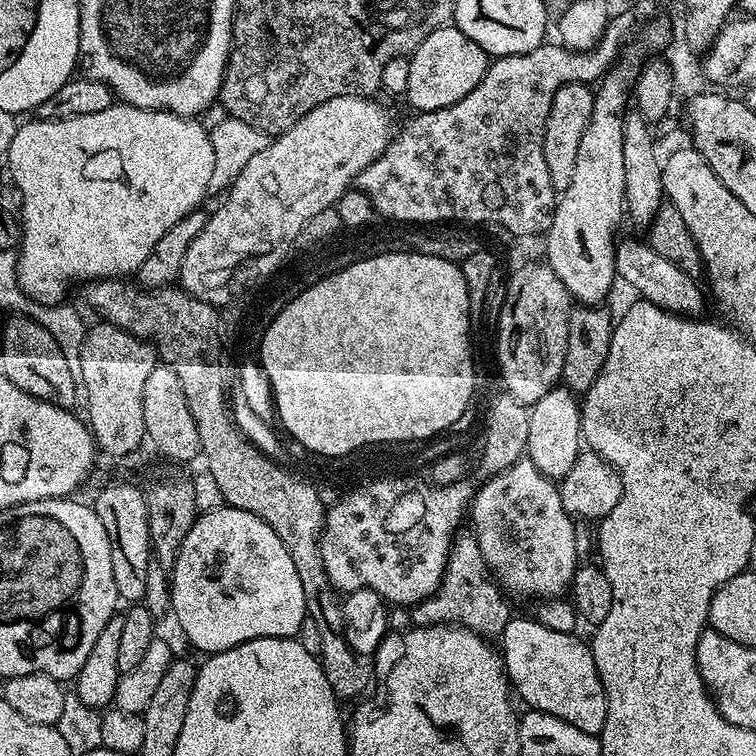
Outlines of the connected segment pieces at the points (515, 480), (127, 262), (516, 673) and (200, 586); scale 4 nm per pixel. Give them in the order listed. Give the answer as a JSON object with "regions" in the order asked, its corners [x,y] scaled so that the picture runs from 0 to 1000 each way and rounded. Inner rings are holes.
{"regions":[[[[694,606],[680,611],[680,616],[664,622],[657,630],[644,631],[639,639],[636,646],[628,647],[622,663],[622,688],[624,683],[626,690],[630,692],[630,716],[640,741],[651,753],[651,761],[660,767],[661,776],[679,790],[714,788],[716,795],[745,790],[753,782],[757,759],[765,746],[761,698],[763,694],[743,669],[737,636],[722,632],[712,622],[712,616],[706,616],[704,608]]],[[[151,135],[131,151],[108,156],[38,159],[11,190],[11,228],[28,259],[24,360],[33,390],[49,402],[81,401],[94,376],[184,361],[209,315],[230,294],[261,279],[276,258],[283,200],[276,171],[263,157]]],[[[708,817],[673,820],[667,840],[659,847],[659,857],[667,870],[667,888],[681,919],[688,919],[700,938],[743,950],[743,955],[754,955],[754,960],[765,960],[765,966],[792,975],[802,960],[804,943],[799,903],[786,881],[779,848],[766,847],[751,836],[755,835],[716,825]]],[[[287,669],[275,677],[265,677],[255,694],[251,696],[239,726],[235,728],[234,742],[230,743],[225,755],[225,769],[228,782],[226,813],[233,813],[233,825],[243,835],[245,844],[262,861],[270,862],[269,865],[298,862],[320,849],[331,849],[348,841],[390,843],[397,835],[399,823],[407,815],[407,787],[399,780],[399,765],[394,765],[394,753],[389,749],[389,738],[384,738],[384,728],[378,728],[373,712],[368,712],[368,706],[362,706],[362,701],[357,696],[352,696],[352,690],[347,690],[347,685],[341,685],[325,675]]]]}

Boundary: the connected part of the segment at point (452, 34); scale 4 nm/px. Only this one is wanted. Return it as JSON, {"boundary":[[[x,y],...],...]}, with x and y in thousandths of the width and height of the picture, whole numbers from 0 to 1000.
{"boundary":[[[577,34],[545,67],[537,131],[550,142],[552,149],[594,143],[601,135],[616,130],[616,124],[622,124],[622,119],[638,108],[647,83],[646,70],[638,66],[638,61],[632,61],[632,56],[627,56],[627,50],[616,50],[608,37]]]}

